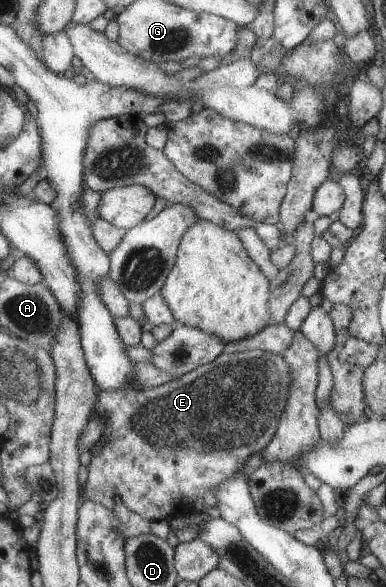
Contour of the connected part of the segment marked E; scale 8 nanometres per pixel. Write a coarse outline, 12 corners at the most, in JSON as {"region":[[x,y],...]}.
{"region":[[220,354],[103,390],[84,499],[218,507],[274,438],[290,366]]}

